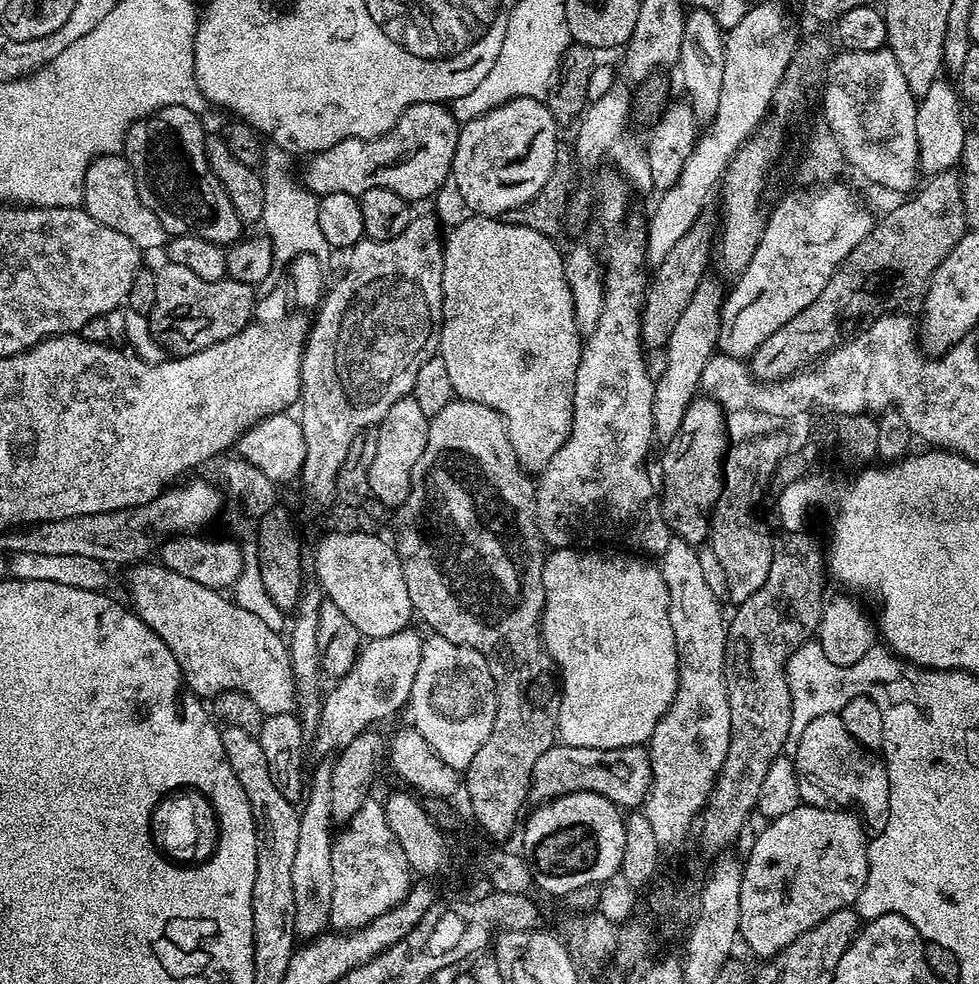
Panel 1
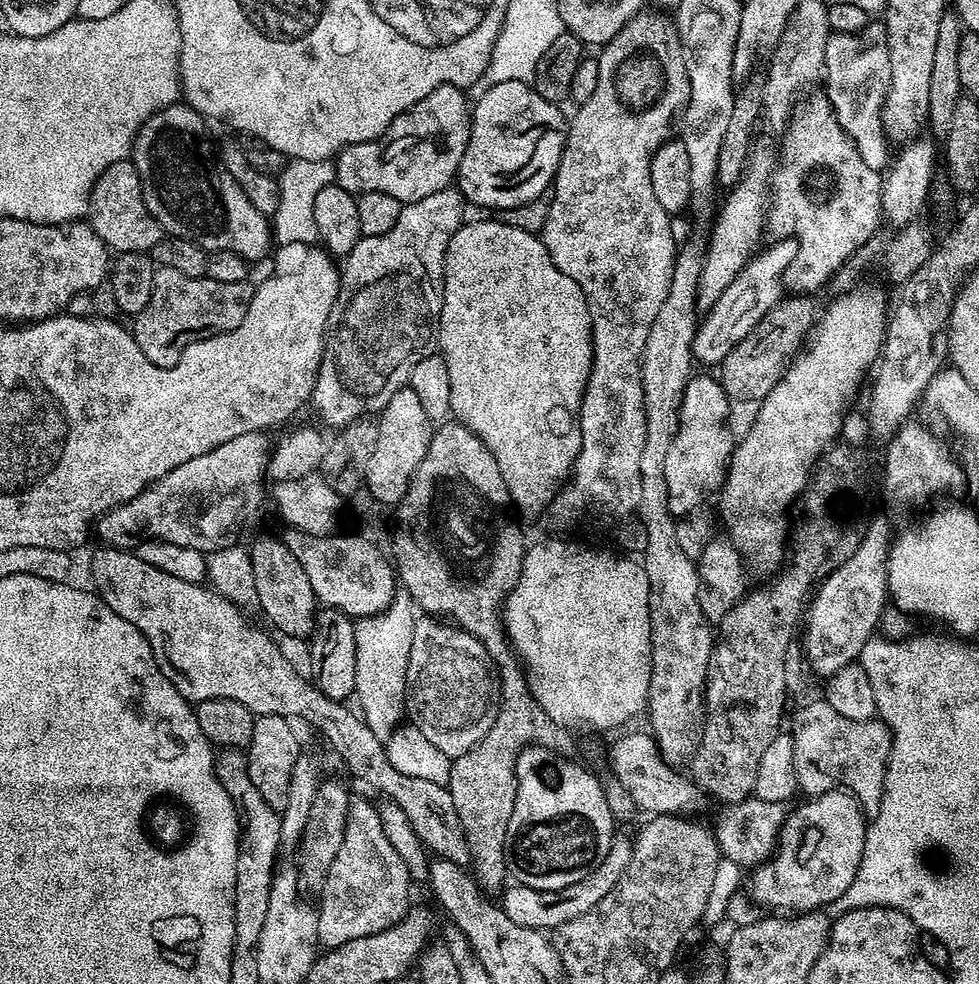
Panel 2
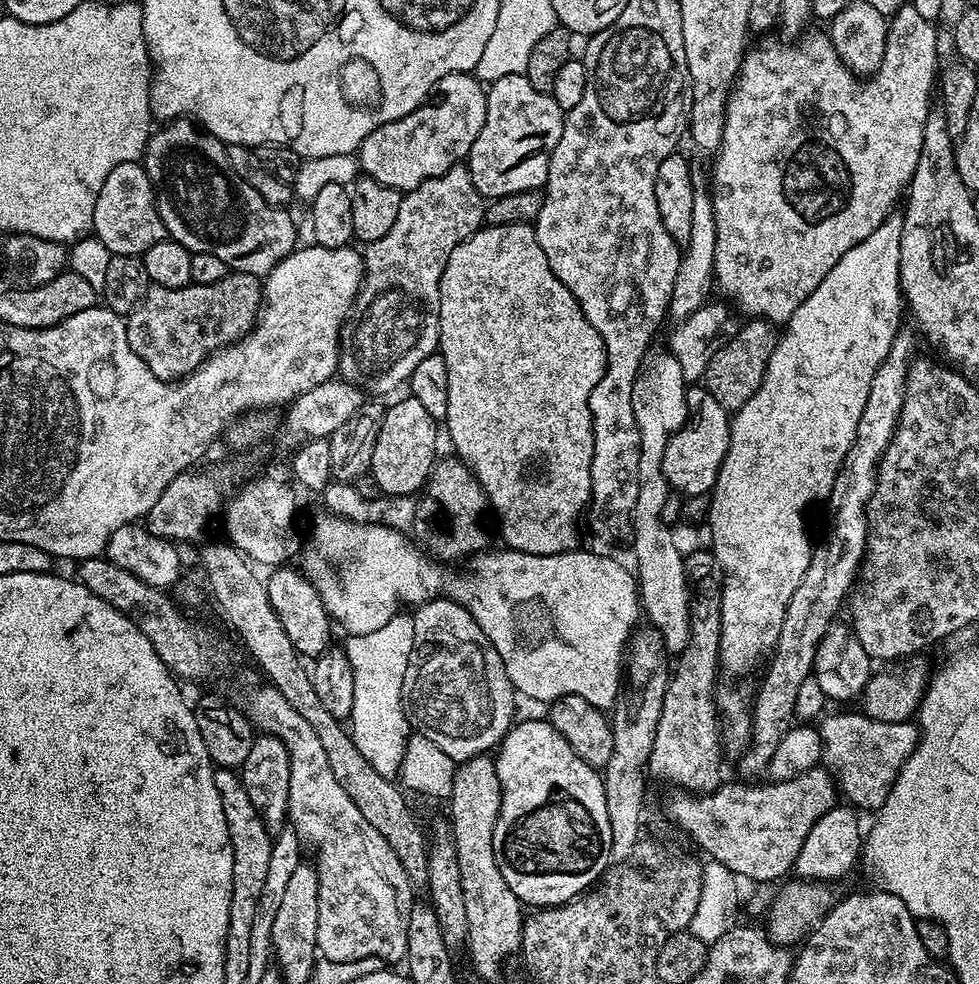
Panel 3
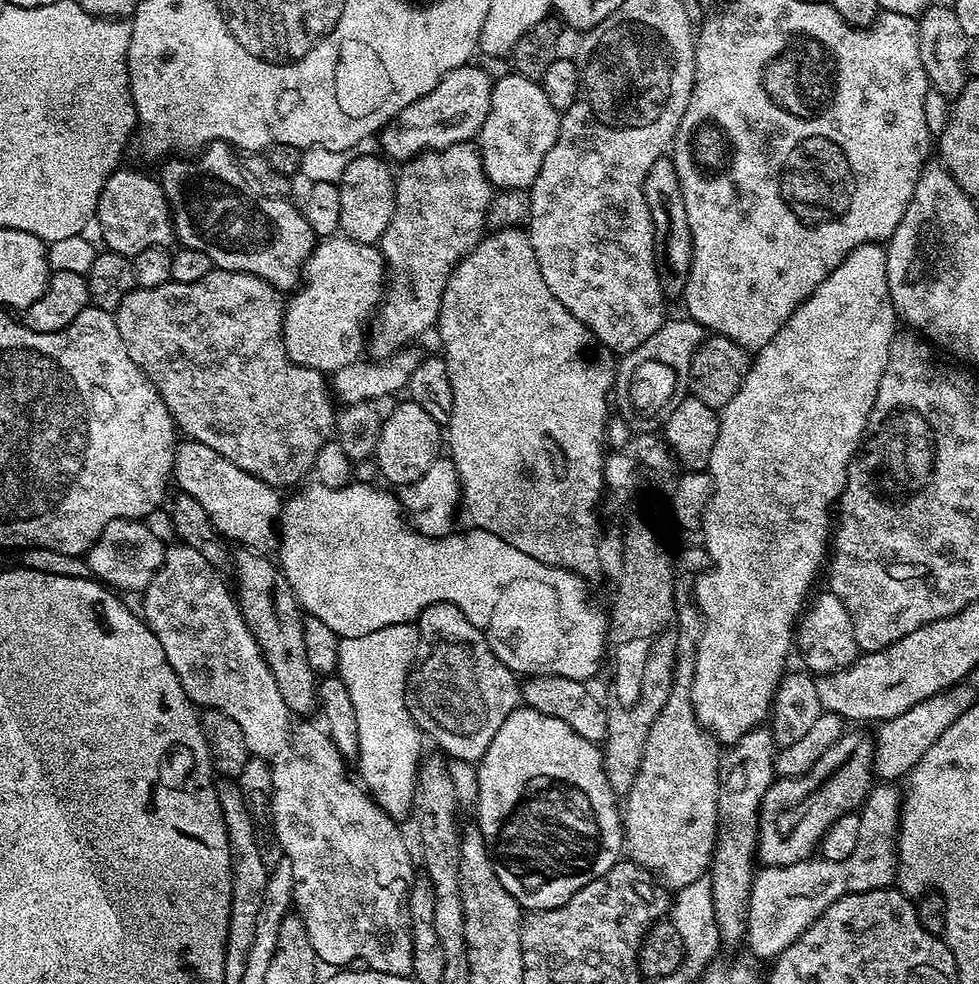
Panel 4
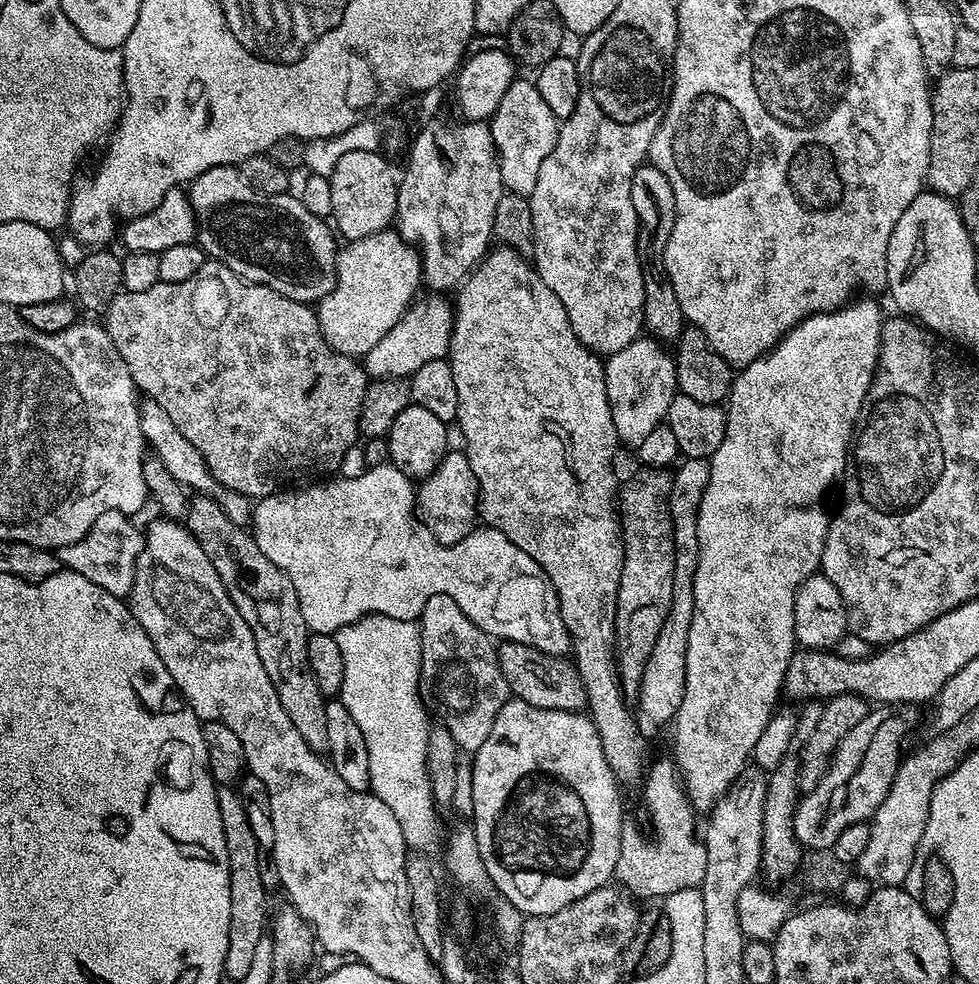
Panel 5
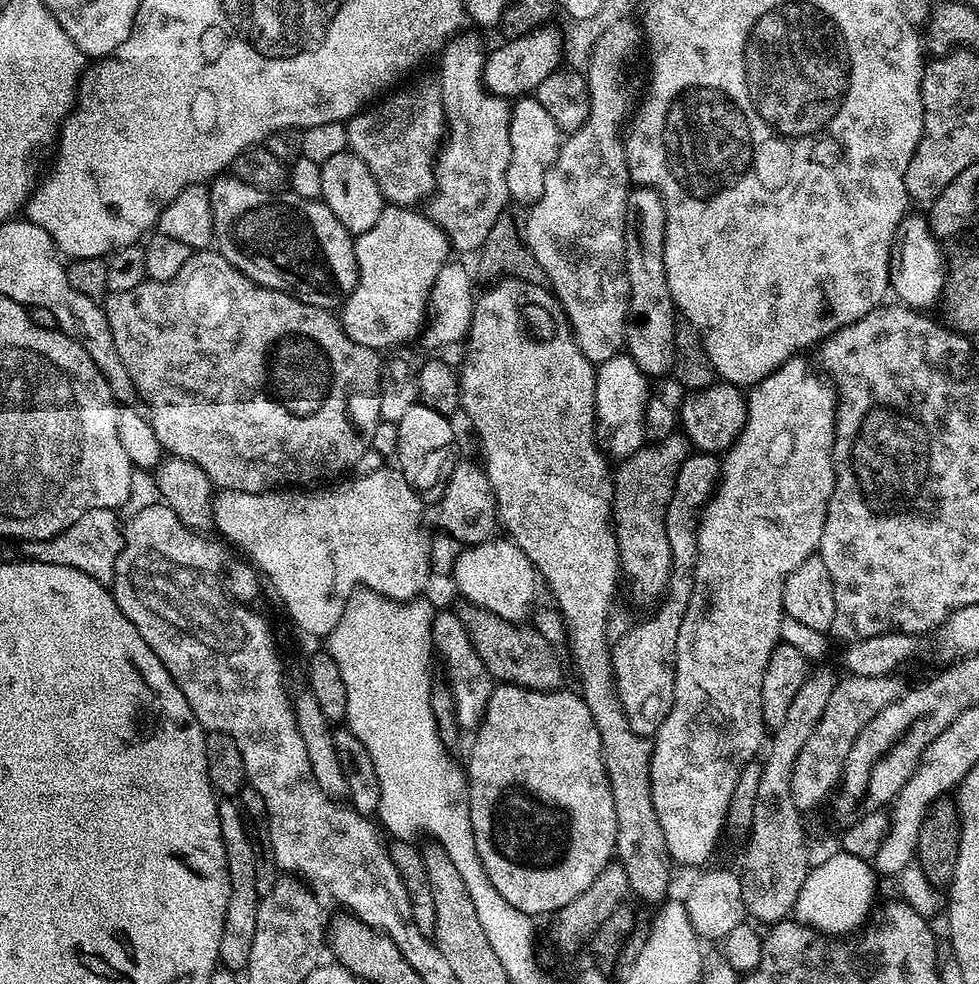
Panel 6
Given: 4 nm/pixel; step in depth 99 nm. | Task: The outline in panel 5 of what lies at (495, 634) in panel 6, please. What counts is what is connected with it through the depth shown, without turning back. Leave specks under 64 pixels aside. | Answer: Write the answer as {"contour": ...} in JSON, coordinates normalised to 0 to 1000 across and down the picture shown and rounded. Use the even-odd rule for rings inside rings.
{"contour":[[[518,652],[510,655],[509,666],[513,689],[517,689],[520,704],[526,710],[541,713],[541,717],[550,717],[558,722],[578,722],[579,724],[591,724],[600,716],[601,710],[599,701],[594,697],[594,689],[583,670],[563,667],[539,654]]]}

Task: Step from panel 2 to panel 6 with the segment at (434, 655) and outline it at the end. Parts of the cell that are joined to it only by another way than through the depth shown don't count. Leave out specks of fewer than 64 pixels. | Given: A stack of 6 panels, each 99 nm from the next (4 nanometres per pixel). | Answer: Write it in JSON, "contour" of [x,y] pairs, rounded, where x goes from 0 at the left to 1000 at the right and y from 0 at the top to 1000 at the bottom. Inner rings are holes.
{"contour":[[[446,621],[441,628],[441,658],[446,664],[454,666],[454,679],[458,682],[456,693],[464,705],[464,722],[471,741],[485,742],[494,733],[496,717],[501,713],[501,705],[505,692],[501,681],[496,681],[496,673],[488,669],[488,661],[484,661],[484,652],[480,652],[480,644],[476,636],[472,636],[469,625],[465,621]]]}

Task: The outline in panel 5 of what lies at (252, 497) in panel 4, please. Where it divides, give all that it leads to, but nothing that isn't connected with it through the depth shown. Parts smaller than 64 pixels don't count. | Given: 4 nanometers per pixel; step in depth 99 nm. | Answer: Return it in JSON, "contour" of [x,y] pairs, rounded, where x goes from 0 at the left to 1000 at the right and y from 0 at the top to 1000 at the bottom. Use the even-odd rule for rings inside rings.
{"contour":[[[150,404],[142,408],[141,418],[150,454],[163,466],[165,474],[170,474],[170,478],[174,478],[175,484],[182,486],[182,490],[197,501],[220,502],[219,507],[225,511],[231,526],[235,526],[235,530],[246,535],[252,534],[259,515],[258,509],[243,500],[226,498],[226,492],[219,486],[219,482],[215,482],[215,478],[210,474],[210,465],[206,465],[206,460],[191,448],[186,437],[182,437],[182,433],[178,433],[178,429],[174,429],[174,421],[170,421],[170,417],[165,417],[165,413],[161,413],[161,409]]]}

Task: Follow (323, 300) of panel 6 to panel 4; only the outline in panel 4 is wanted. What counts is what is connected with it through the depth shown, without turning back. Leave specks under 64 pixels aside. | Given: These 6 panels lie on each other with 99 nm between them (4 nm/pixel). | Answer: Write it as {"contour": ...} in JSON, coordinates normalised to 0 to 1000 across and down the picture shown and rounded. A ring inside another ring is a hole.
{"contour":[[[222,144],[211,147],[203,158],[196,161],[201,163],[194,164],[185,173],[184,183],[176,179],[172,171],[161,175],[161,182],[179,227],[192,231],[192,240],[196,243],[193,245],[207,254],[220,271],[267,280],[273,289],[287,295],[298,292],[301,294],[307,288],[308,277],[323,252],[325,242],[321,234],[317,234],[317,226],[313,226],[309,214],[303,208],[301,211],[297,202],[269,199],[250,179],[246,164],[243,159],[241,163],[240,158],[242,155],[234,147]]]}

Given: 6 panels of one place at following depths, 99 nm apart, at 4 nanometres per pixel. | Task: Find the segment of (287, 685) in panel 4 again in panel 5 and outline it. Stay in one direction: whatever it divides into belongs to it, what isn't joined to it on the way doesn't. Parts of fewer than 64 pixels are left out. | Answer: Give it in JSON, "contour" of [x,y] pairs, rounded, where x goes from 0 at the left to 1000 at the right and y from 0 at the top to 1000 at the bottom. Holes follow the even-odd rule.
{"contour":[[[216,503],[195,505],[190,536],[202,555],[206,555],[210,567],[215,567],[215,575],[223,579],[223,587],[227,587],[227,596],[231,596],[243,624],[251,628],[251,636],[255,636],[255,644],[259,644],[259,657],[264,657],[264,669],[268,669],[268,677],[272,677],[272,685],[276,685],[276,693],[280,693],[280,701],[284,701],[284,713],[288,713],[288,722],[292,722],[296,734],[300,734],[300,742],[308,746],[318,764],[334,765],[335,711],[329,701],[325,701],[321,681],[315,676],[317,639],[313,628],[308,628],[300,591],[264,559],[264,551],[252,536],[231,526],[227,514]]]}

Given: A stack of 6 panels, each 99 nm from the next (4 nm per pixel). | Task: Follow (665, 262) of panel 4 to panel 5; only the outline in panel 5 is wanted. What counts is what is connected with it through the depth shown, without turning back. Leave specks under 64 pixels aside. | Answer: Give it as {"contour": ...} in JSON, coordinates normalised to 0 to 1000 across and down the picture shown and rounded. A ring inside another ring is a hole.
{"contour":[[[659,165],[648,173],[648,181],[644,185],[644,205],[648,205],[648,217],[654,227],[650,249],[658,288],[658,333],[663,342],[675,348],[688,348],[701,332],[697,311],[693,311],[693,299],[688,299],[688,291],[678,277],[678,255],[691,221],[688,193],[684,193],[684,185],[680,185],[680,179],[674,173]]]}

